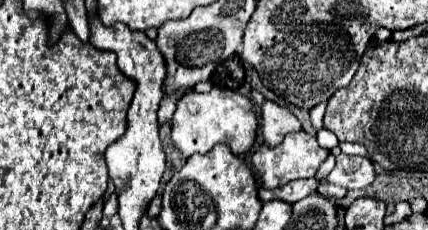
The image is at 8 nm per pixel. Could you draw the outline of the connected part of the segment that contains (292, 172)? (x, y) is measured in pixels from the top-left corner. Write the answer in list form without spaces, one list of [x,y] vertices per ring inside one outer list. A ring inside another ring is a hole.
[[[304,130],[294,132],[292,136],[286,136],[284,142],[276,148],[268,148],[268,146],[260,146],[254,156],[252,156],[252,166],[262,182],[264,188],[280,188],[284,184],[288,184],[290,180],[296,178],[312,178],[316,174],[316,170],[320,168],[320,164],[328,158],[328,150],[324,150],[314,136],[306,134]]]

